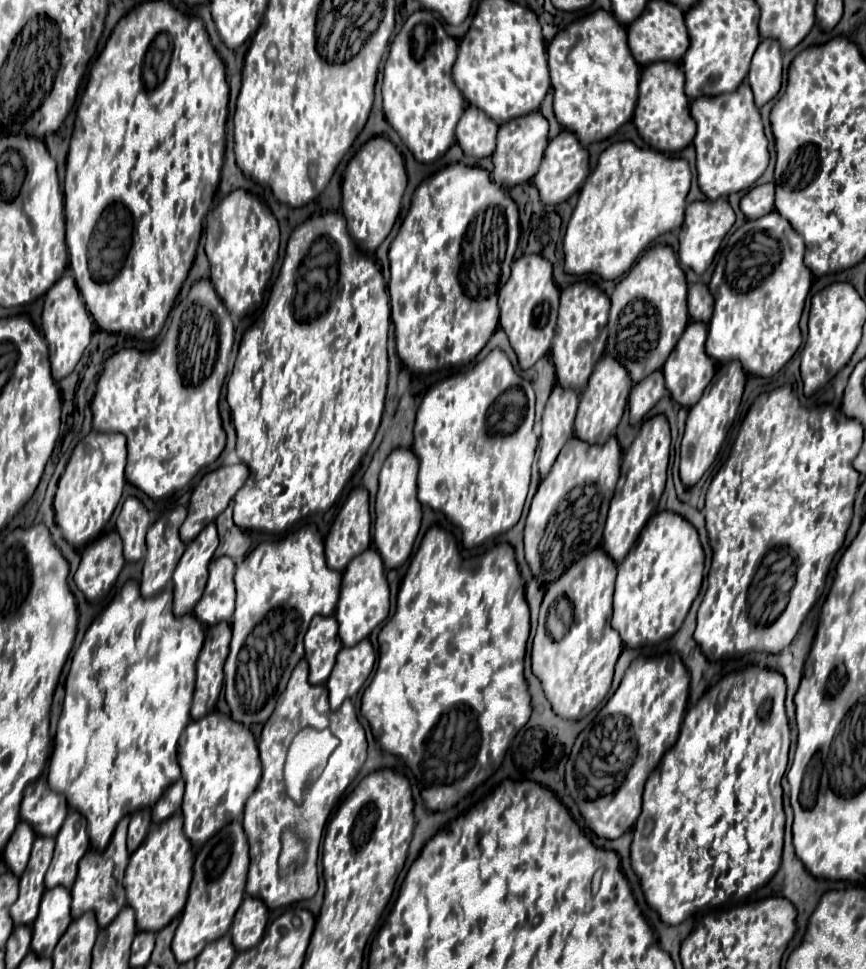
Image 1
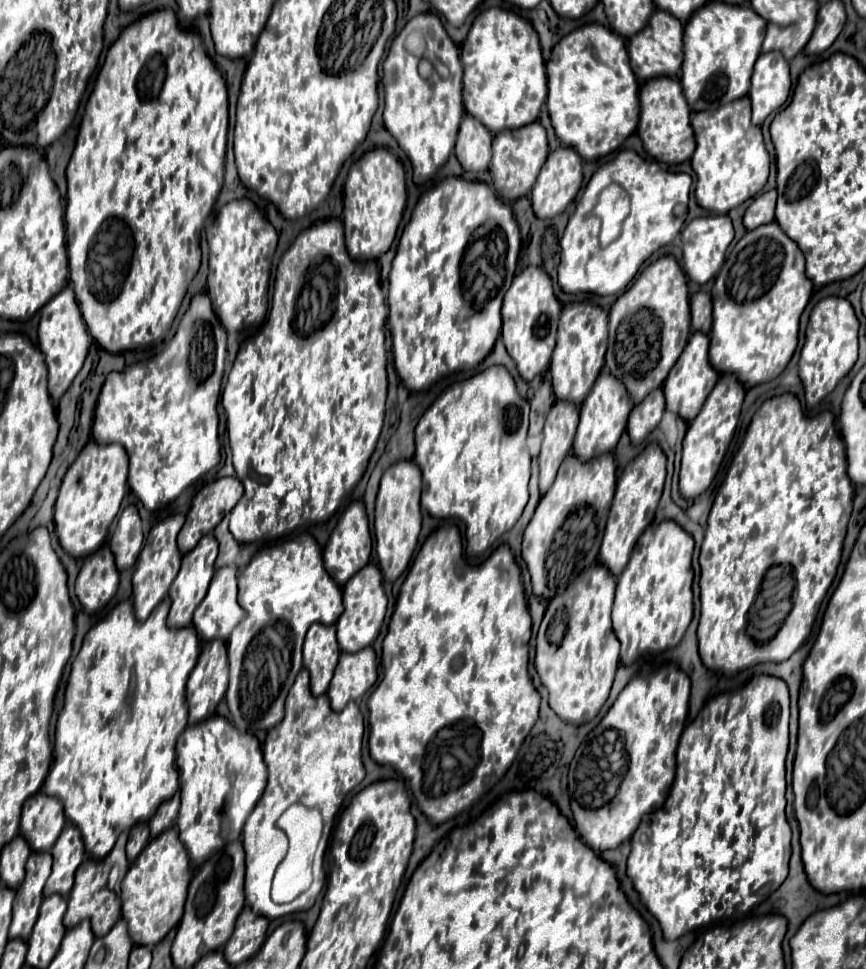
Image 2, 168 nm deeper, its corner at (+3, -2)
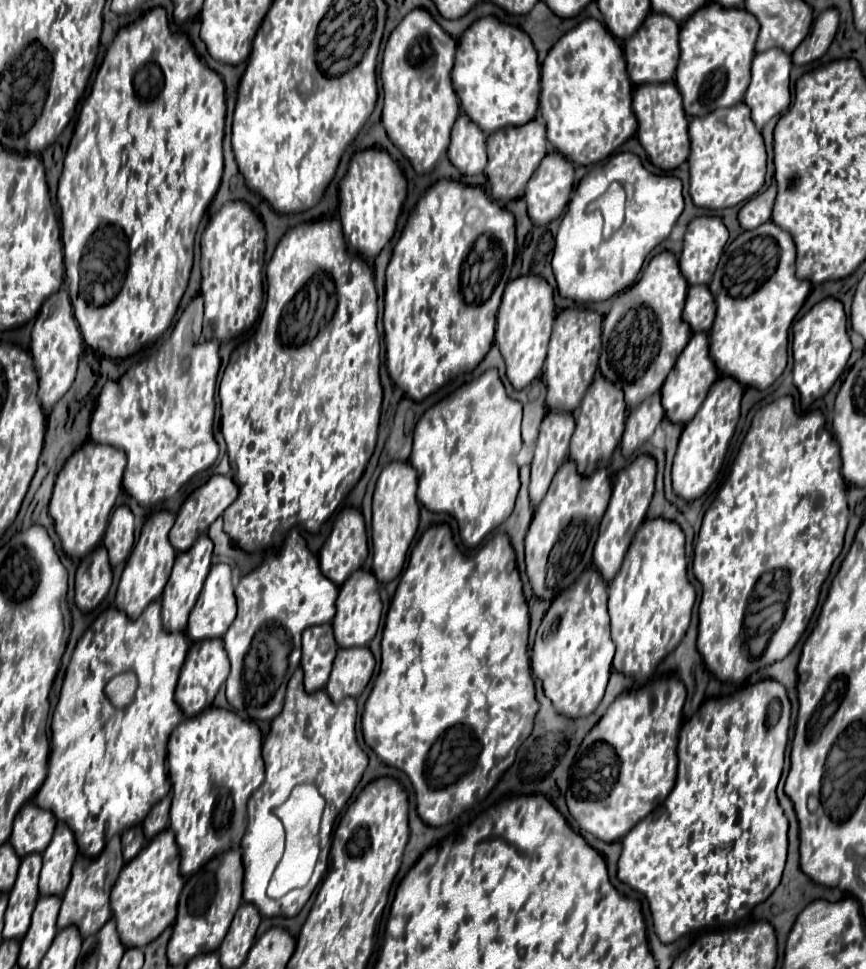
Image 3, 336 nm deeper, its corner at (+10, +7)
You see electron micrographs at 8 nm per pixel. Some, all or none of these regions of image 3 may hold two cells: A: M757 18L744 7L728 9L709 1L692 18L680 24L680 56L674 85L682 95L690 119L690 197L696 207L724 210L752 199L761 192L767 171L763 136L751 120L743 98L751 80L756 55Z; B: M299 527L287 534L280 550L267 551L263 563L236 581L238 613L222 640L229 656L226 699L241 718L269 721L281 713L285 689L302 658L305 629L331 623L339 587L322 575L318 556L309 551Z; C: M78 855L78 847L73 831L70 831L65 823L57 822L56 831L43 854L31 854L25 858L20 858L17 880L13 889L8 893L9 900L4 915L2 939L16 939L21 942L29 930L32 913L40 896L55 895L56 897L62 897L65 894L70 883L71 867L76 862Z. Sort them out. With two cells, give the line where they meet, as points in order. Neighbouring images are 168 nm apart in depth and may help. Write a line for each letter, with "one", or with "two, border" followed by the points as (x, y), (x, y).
A: two, border (741, 102), (728, 107), (721, 107), (712, 110), (706, 115), (690, 119)
B: one
C: two, border (42, 854), (37, 882), (39, 896)

